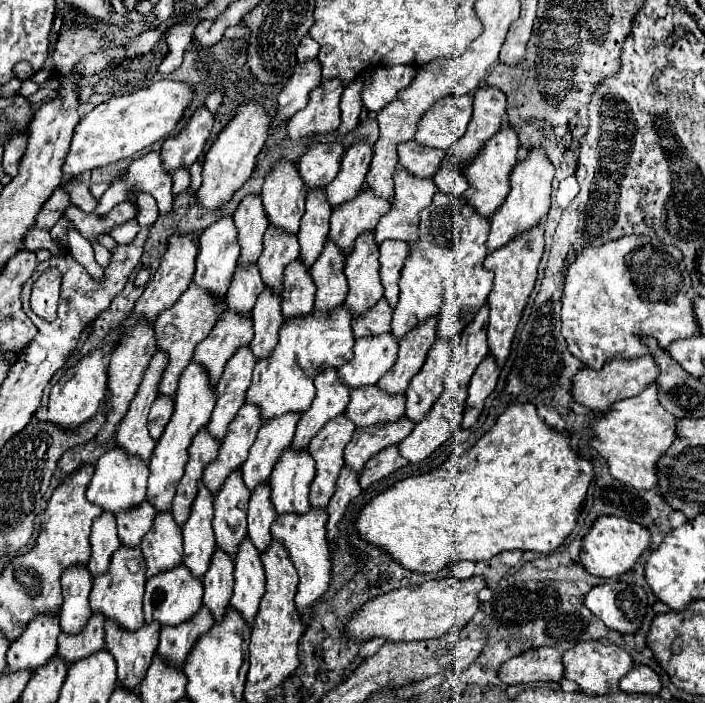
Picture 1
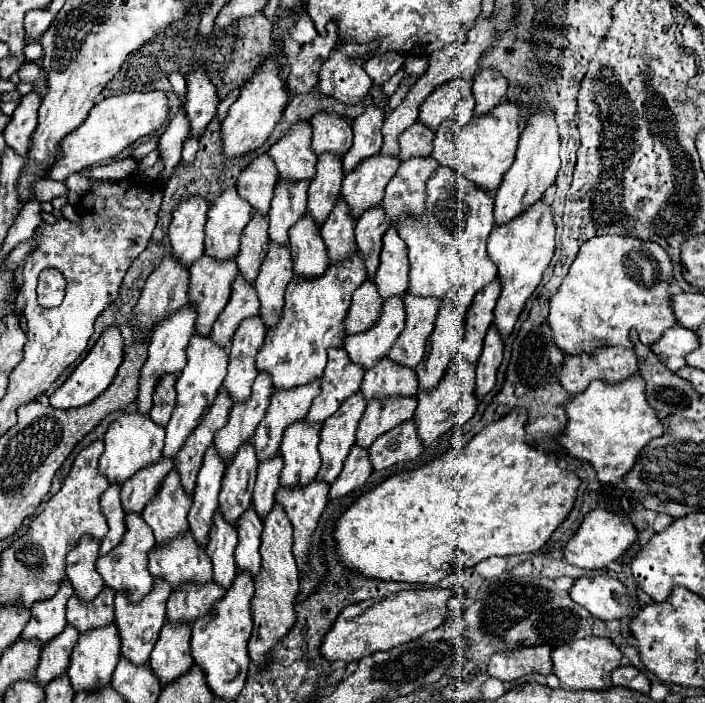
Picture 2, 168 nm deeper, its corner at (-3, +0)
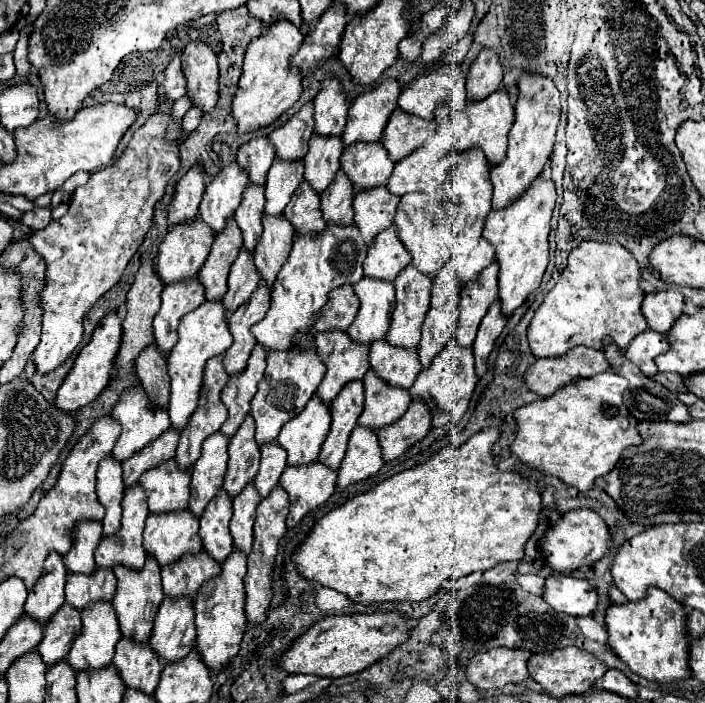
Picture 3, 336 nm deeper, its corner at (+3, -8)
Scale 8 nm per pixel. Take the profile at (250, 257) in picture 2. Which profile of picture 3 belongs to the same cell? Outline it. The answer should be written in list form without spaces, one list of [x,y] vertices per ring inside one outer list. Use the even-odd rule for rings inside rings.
[[[248,184],[244,188],[244,200],[240,208],[234,212],[238,226],[242,228],[244,246],[254,252],[254,246],[262,234],[262,216],[264,216],[264,186]]]

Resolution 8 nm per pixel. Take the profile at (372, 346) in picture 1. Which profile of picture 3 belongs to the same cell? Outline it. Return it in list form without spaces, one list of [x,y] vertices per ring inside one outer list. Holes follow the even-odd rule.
[[[364,276],[360,284],[354,284],[354,292],[360,300],[360,310],[356,320],[350,324],[348,334],[362,344],[386,338],[390,312],[396,304],[394,284],[388,284],[386,280],[368,280],[368,276]]]

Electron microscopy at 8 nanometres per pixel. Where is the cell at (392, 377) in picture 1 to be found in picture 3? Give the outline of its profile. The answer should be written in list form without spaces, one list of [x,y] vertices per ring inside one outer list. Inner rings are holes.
[[[404,268],[394,280],[396,310],[392,312],[388,328],[388,344],[402,348],[416,348],[420,342],[420,328],[430,308],[432,278],[418,268]]]

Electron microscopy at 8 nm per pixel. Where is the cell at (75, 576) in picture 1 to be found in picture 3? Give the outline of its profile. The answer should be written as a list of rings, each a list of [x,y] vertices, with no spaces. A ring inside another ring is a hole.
[[[84,520],[84,524],[76,524],[76,532],[72,534],[72,548],[68,556],[64,556],[64,564],[70,572],[76,574],[92,574],[94,572],[94,550],[102,538],[102,522]]]

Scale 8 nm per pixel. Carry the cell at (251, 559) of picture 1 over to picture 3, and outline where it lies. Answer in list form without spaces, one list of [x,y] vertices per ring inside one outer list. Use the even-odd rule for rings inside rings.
[[[254,484],[244,486],[238,498],[234,498],[234,516],[230,522],[230,532],[234,538],[234,548],[244,550],[246,554],[252,550],[252,526],[256,518],[256,506],[260,504],[260,494]]]

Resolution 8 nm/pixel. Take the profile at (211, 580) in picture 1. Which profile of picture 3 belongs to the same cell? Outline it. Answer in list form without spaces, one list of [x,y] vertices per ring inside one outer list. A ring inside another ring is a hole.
[[[220,488],[204,508],[204,514],[200,516],[200,536],[204,542],[204,550],[218,562],[224,562],[234,548],[228,528],[230,518],[232,498]]]

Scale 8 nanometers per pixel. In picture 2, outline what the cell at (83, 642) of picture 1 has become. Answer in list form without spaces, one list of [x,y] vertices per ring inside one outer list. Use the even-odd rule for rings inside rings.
[[[102,588],[102,592],[92,600],[94,604],[82,604],[76,596],[68,600],[66,620],[80,634],[90,632],[94,628],[104,628],[114,622],[114,594],[110,588]]]

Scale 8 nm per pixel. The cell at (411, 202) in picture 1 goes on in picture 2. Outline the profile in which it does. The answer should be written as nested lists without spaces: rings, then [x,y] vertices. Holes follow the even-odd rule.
[[[410,158],[400,162],[400,168],[386,186],[386,196],[382,200],[386,218],[392,226],[398,226],[402,214],[418,218],[424,214],[426,182],[438,168],[440,164],[434,158]]]

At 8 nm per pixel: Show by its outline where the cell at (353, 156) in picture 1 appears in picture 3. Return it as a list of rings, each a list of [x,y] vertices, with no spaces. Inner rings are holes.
[[[386,78],[370,92],[360,94],[348,108],[348,122],[344,126],[344,136],[342,136],[344,146],[350,146],[356,140],[362,142],[380,140],[392,110],[398,106],[396,104],[398,94],[400,86],[392,78]]]

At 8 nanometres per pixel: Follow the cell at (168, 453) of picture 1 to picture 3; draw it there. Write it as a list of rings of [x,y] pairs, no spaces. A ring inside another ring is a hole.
[[[206,300],[200,304],[202,308],[188,312],[180,324],[178,324],[178,342],[168,354],[168,374],[172,380],[172,394],[168,402],[168,412],[172,426],[182,430],[188,424],[190,414],[196,410],[202,376],[204,376],[204,364],[208,358],[224,354],[232,344],[232,334],[226,324],[226,312],[224,304],[220,300]]]

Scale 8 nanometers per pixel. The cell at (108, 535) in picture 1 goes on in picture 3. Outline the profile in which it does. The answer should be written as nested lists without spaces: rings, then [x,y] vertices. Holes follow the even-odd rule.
[[[108,454],[100,462],[96,492],[98,492],[100,504],[106,508],[106,516],[102,520],[104,536],[112,536],[120,530],[120,518],[122,518],[122,506],[120,504],[124,498],[122,466],[112,460],[112,454]]]

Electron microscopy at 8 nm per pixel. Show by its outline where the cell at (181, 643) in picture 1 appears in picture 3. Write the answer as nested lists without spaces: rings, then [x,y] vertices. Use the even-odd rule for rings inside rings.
[[[200,552],[200,556],[184,556],[180,564],[172,564],[172,568],[162,568],[162,584],[164,594],[170,598],[178,596],[196,596],[198,588],[218,576],[220,564],[208,556],[208,552]]]

